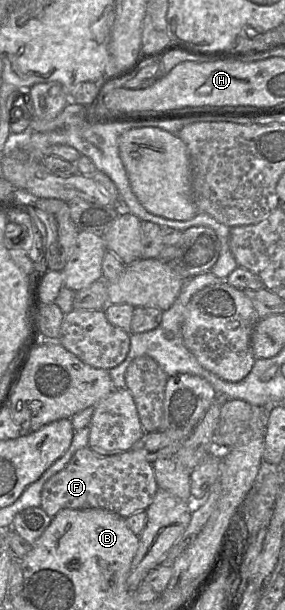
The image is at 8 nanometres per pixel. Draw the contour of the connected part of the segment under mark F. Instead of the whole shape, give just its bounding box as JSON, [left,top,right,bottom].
[41,446,157,518]

